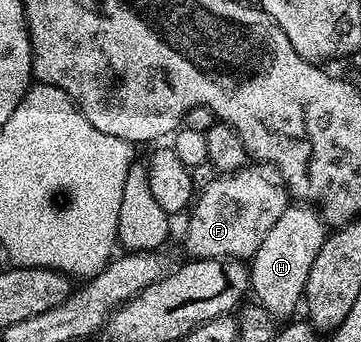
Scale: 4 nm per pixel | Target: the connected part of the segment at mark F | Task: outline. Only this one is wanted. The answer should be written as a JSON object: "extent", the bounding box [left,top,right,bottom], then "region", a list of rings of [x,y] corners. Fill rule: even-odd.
{"extent":[186,167,288,259],"region":[[[243,167],[234,173],[223,173],[208,183],[208,187],[197,194],[192,208],[189,210],[188,218],[190,222],[186,225],[186,249],[189,256],[194,259],[203,257],[213,257],[215,259],[249,259],[254,256],[254,252],[264,243],[264,235],[272,231],[276,224],[276,219],[284,215],[288,204],[288,194],[277,180],[269,181],[263,170]]]}

